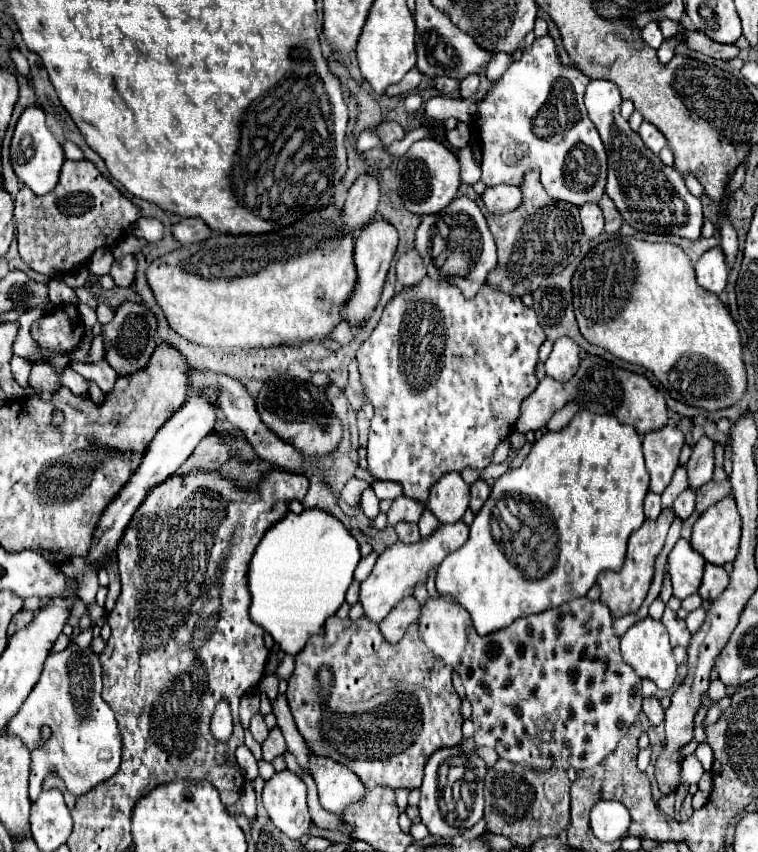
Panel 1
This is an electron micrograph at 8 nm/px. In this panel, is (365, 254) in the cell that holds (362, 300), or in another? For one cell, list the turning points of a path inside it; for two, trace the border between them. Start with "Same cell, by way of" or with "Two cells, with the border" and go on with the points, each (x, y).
Same cell, by way of (367, 277)

